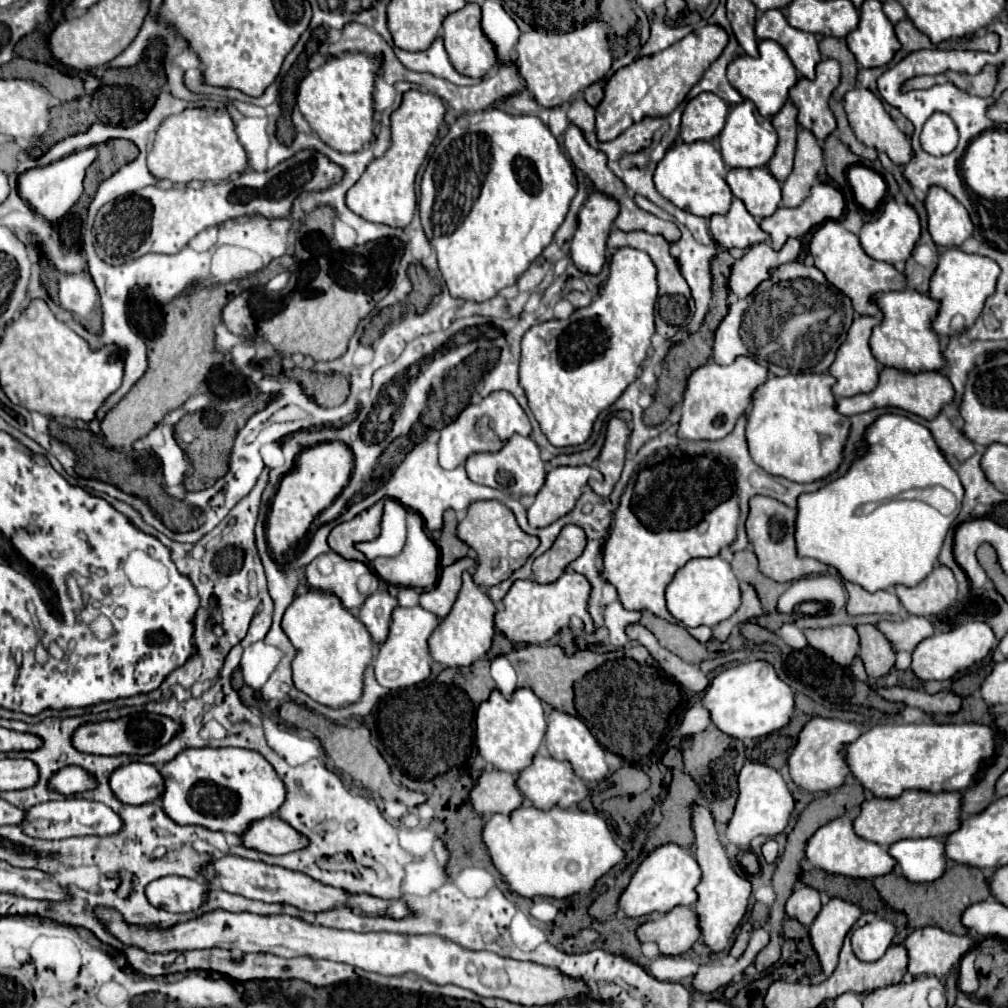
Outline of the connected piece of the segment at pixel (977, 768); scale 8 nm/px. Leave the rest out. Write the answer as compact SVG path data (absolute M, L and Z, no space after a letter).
M878 724L846 748L852 774L878 798L898 798L904 790L952 792L966 790L996 754L996 734L986 724Z

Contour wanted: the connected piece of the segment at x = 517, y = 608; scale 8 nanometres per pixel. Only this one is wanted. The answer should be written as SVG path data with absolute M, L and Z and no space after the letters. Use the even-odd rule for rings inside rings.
M564 572L556 582L550 584L538 584L534 580L516 580L504 598L504 610L496 614L494 622L498 630L506 634L506 638L522 644L544 644L558 636L558 632L564 628L574 630L576 636L590 636L596 630L592 616L588 614L590 590L590 582L578 572ZM574 616L582 620L582 628L574 628Z

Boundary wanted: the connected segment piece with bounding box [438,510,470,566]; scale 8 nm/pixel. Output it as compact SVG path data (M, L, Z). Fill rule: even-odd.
M446 510L444 512L444 528L442 528L442 536L438 542L442 566L450 566L456 560L468 556L468 552L470 552L468 544L456 536L456 526L458 526L458 520L456 520L454 510Z

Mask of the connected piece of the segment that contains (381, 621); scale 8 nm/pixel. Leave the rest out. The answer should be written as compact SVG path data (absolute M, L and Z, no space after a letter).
M374 592L366 598L366 602L360 608L358 618L368 628L372 640L376 644L382 644L390 632L392 612L398 606L398 600L392 592Z

